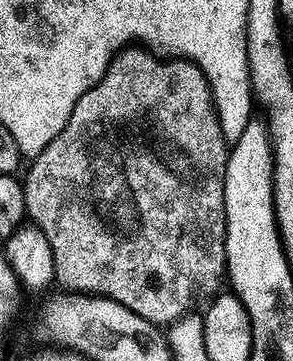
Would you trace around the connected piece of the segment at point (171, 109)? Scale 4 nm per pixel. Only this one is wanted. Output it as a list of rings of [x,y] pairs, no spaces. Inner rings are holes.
[[[131,44],[122,47],[117,54],[111,57],[108,68],[104,72],[102,79],[92,88],[88,88],[88,92],[84,92],[84,96],[80,96],[80,100],[76,100],[76,104],[72,108],[72,116],[68,116],[68,120],[64,124],[64,128],[60,132],[60,136],[56,136],[56,140],[52,140],[52,144],[48,144],[44,148],[44,152],[40,152],[29,163],[30,167],[26,170],[26,178],[22,182],[22,191],[24,192],[24,204],[26,205],[25,217],[29,219],[33,225],[38,226],[40,232],[44,234],[48,240],[48,244],[52,248],[52,260],[54,261],[53,281],[59,282],[63,291],[71,294],[92,294],[100,298],[108,298],[111,302],[116,302],[124,309],[135,313],[136,316],[154,323],[155,326],[162,328],[167,324],[178,321],[187,313],[186,310],[190,306],[190,301],[194,298],[194,293],[205,284],[209,278],[214,278],[217,274],[221,275],[226,268],[226,213],[224,212],[224,172],[226,171],[226,155],[228,153],[228,143],[222,135],[222,126],[218,123],[218,112],[214,108],[214,100],[210,96],[210,85],[202,70],[195,62],[188,62],[184,58],[169,59],[165,56],[159,56],[149,48],[143,48],[138,44]]]

